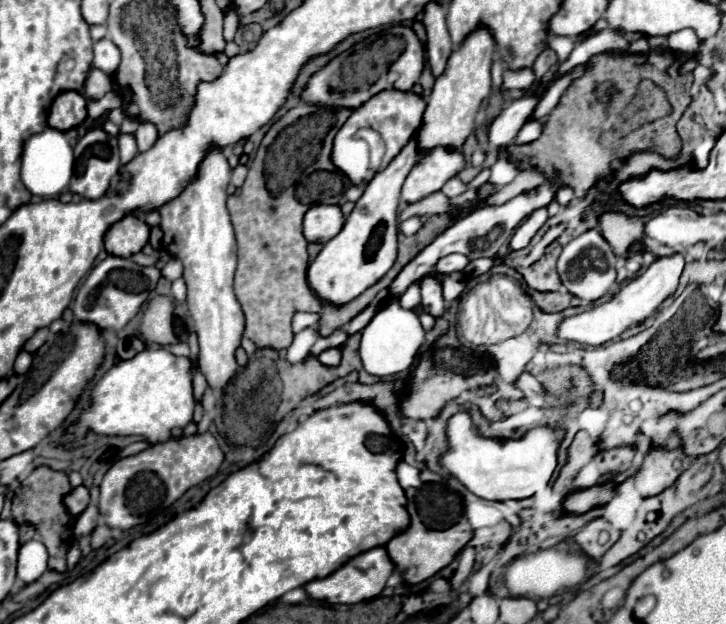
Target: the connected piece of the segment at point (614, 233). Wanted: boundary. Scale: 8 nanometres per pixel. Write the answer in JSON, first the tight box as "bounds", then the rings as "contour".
{"bounds":[598,210,646,256],"contour":[[[606,210],[598,218],[602,236],[614,248],[614,252],[622,256],[628,254],[628,246],[634,240],[644,236],[642,234],[644,222],[646,222],[646,216],[628,216],[626,212],[616,212],[616,210]]]}

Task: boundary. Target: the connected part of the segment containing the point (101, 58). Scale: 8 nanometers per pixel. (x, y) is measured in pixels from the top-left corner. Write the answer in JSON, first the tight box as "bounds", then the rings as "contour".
{"bounds":[92,38,120,74],"contour":[[[102,38],[94,42],[94,62],[92,62],[94,68],[100,68],[106,74],[114,74],[118,64],[120,64],[120,50],[112,40]]]}

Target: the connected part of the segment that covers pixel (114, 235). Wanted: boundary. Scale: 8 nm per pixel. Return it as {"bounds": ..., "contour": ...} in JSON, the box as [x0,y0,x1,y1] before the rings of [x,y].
{"bounds":[104,216,150,258],"contour":[[[124,216],[106,232],[104,248],[112,256],[130,258],[132,254],[138,254],[146,246],[148,236],[150,226],[144,220],[136,216]]]}

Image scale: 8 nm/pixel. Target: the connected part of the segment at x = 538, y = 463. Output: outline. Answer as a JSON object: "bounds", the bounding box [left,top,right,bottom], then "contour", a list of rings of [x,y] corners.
{"bounds":[440,410,564,500],"contour":[[[460,410],[446,422],[448,448],[440,456],[440,464],[472,494],[484,500],[524,500],[550,486],[552,476],[558,468],[558,448],[564,438],[564,426],[538,426],[528,430],[518,440],[486,438],[478,432],[470,410]]]}

